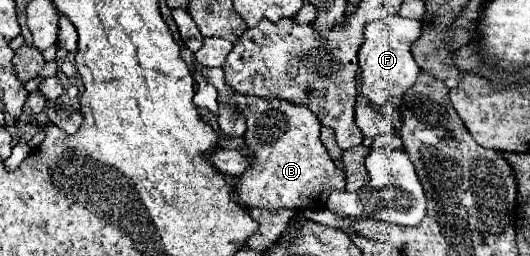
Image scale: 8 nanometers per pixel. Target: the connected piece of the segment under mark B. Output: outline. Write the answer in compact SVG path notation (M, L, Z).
M193 58L195 70L219 92L221 106L233 106L245 116L247 132L245 144L253 154L253 166L245 170L245 174L235 176L235 188L239 194L239 202L245 206L257 206L265 210L279 208L325 208L327 196L333 190L345 190L345 174L333 164L325 146L319 140L317 116L301 104L285 102L281 98L257 98L237 94L225 82L223 68L205 68Z

